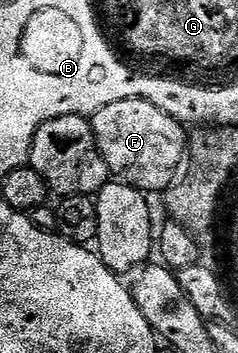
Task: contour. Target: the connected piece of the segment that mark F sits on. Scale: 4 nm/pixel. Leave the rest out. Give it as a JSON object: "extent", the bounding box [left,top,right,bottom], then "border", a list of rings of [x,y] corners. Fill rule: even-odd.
{"extent":[90,98,188,192],"border":[[[141,98],[118,100],[118,104],[106,104],[106,108],[91,115],[90,121],[100,155],[106,160],[109,175],[115,181],[124,182],[127,186],[133,186],[134,189],[145,192],[151,192],[151,190],[163,192],[173,185],[174,179],[177,177],[176,169],[179,168],[180,162],[182,166],[186,158],[188,138],[185,127],[170,116],[166,116],[166,112],[162,112],[162,108]]]}

